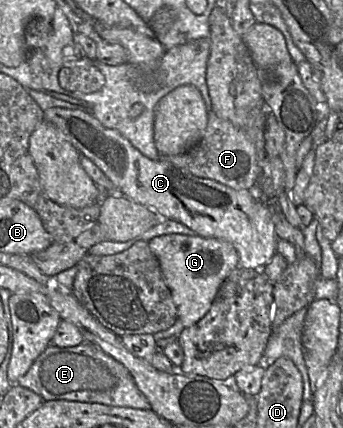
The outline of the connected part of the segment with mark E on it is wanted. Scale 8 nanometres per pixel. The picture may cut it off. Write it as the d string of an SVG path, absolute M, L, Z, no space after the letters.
M88 342L73 347L58 347L51 343L16 384L37 393L45 401L62 399L115 407L150 409L149 401L136 386L128 369Z

